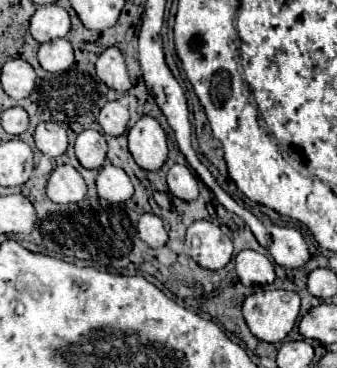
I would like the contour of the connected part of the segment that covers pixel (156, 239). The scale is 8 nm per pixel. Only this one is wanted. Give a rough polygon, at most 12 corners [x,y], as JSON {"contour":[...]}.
{"contour":[[143,214],[139,238],[151,248],[167,244],[161,218]]}

